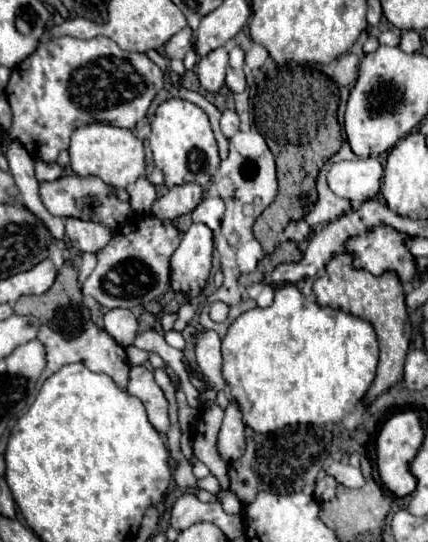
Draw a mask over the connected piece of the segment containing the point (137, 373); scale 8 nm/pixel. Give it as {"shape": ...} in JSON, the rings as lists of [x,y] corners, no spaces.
{"shape":[[[131,366],[129,372],[129,388],[127,392],[139,398],[149,414],[149,422],[155,426],[159,434],[167,434],[169,430],[169,414],[167,414],[167,400],[163,390],[157,386],[153,372],[145,366]]]}

